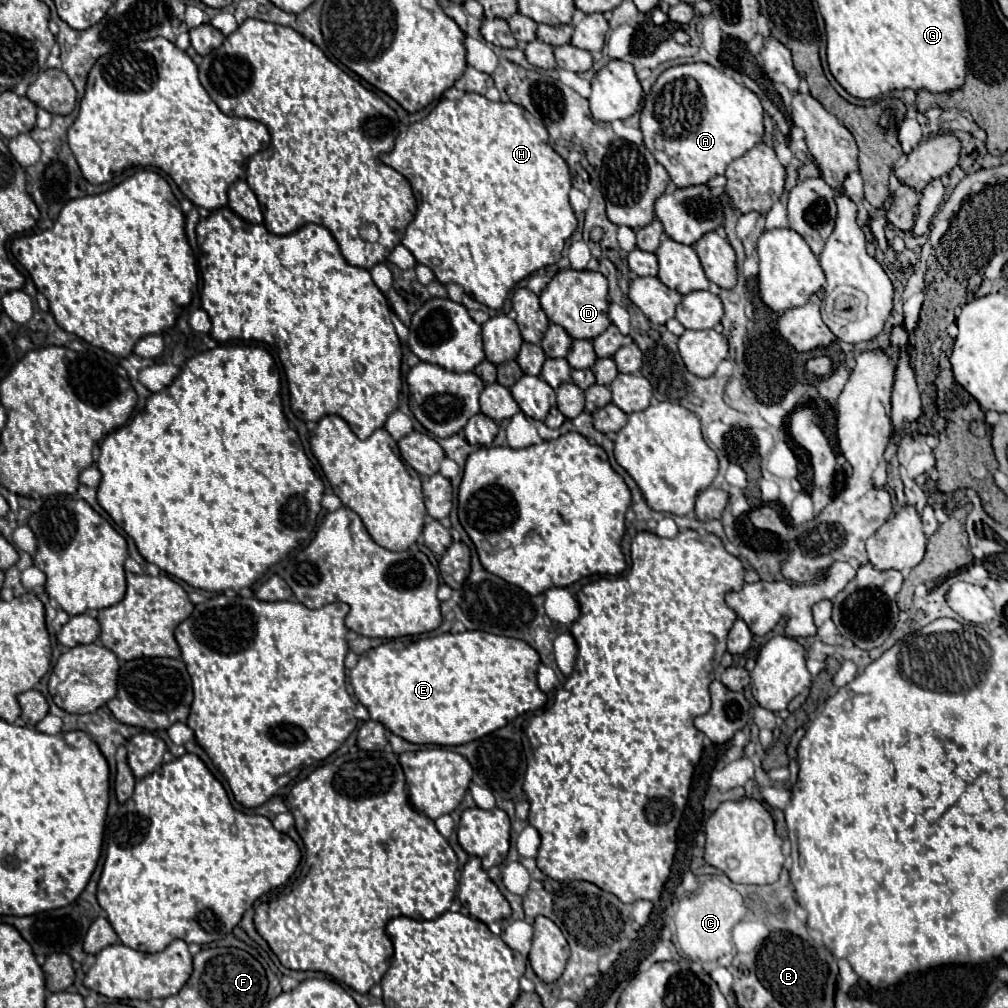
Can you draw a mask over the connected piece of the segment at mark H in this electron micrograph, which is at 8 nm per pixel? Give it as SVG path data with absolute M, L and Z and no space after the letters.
M465 94L461 100L447 100L443 98L435 110L423 118L421 122L411 124L405 132L401 132L395 140L395 148L387 154L379 156L387 166L395 168L399 174L403 174L411 188L413 194L417 198L417 214L413 218L413 222L407 226L407 232L401 240L401 244L405 248L409 248L409 252L415 256L417 264L423 264L427 268L433 270L433 274L437 276L437 280L441 284L449 284L455 282L459 286L463 286L465 294L469 294L471 298L475 298L477 302L499 310L509 294L509 290L523 278L527 278L529 274L547 268L555 262L559 262L561 258L561 250L567 242L567 238L575 232L577 228L577 218L575 212L569 204L569 190L571 190L571 174L567 168L567 162L551 148L549 144L549 134L545 124L541 124L541 120L537 120L533 114L529 114L523 106L513 104L513 102L491 102L481 94Z

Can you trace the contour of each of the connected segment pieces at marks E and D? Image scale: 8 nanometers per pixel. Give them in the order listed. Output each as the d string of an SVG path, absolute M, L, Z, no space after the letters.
M467 630L461 634L447 632L433 638L419 638L415 642L389 640L361 656L359 664L349 672L349 682L371 718L381 722L393 734L413 744L459 746L503 728L517 714L545 706L547 696L537 686L539 664L537 650L523 640Z
M561 270L557 272L547 288L541 292L541 308L553 324L567 330L571 338L593 340L611 326L609 320L609 300L607 300L607 280L601 272L591 270Z

